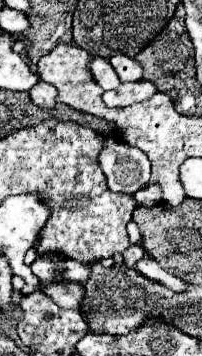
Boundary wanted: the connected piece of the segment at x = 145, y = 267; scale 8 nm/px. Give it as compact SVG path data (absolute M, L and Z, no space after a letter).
M145 255L143 259L139 259L139 261L137 261L137 265L135 265L135 269L137 269L137 271L141 271L143 275L147 275L149 279L159 281L159 283L163 283L163 285L171 287L171 289L173 289L173 291L177 291L177 293L185 289L185 281L181 281L181 279L177 279L175 275L169 275L167 271L163 271L163 269L159 267L159 263L157 263L151 255Z

